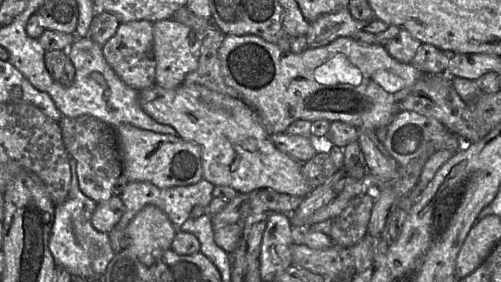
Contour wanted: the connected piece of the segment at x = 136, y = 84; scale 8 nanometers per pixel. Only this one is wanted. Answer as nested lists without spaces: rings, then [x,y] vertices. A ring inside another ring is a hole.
[[[148,20],[123,22],[103,46],[103,55],[117,76],[137,91],[156,84],[153,23]]]

